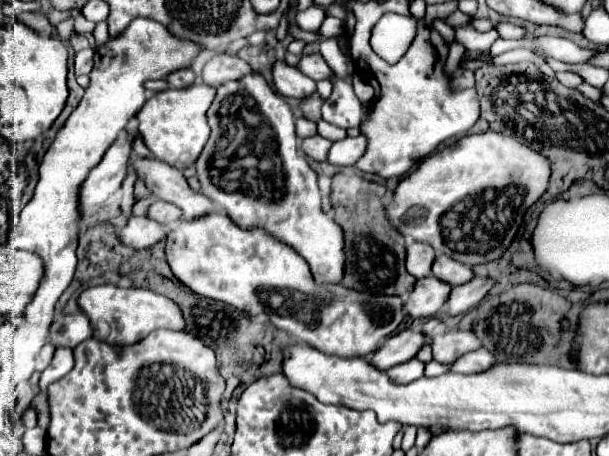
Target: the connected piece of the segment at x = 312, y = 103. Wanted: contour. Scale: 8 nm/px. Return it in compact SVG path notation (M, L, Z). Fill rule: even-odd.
M314 92L312 96L300 100L300 112L302 112L302 116L304 116L306 120L318 122L318 120L322 120L322 116L320 116L320 108L322 108L322 104L324 104L324 100L320 98L318 92Z

